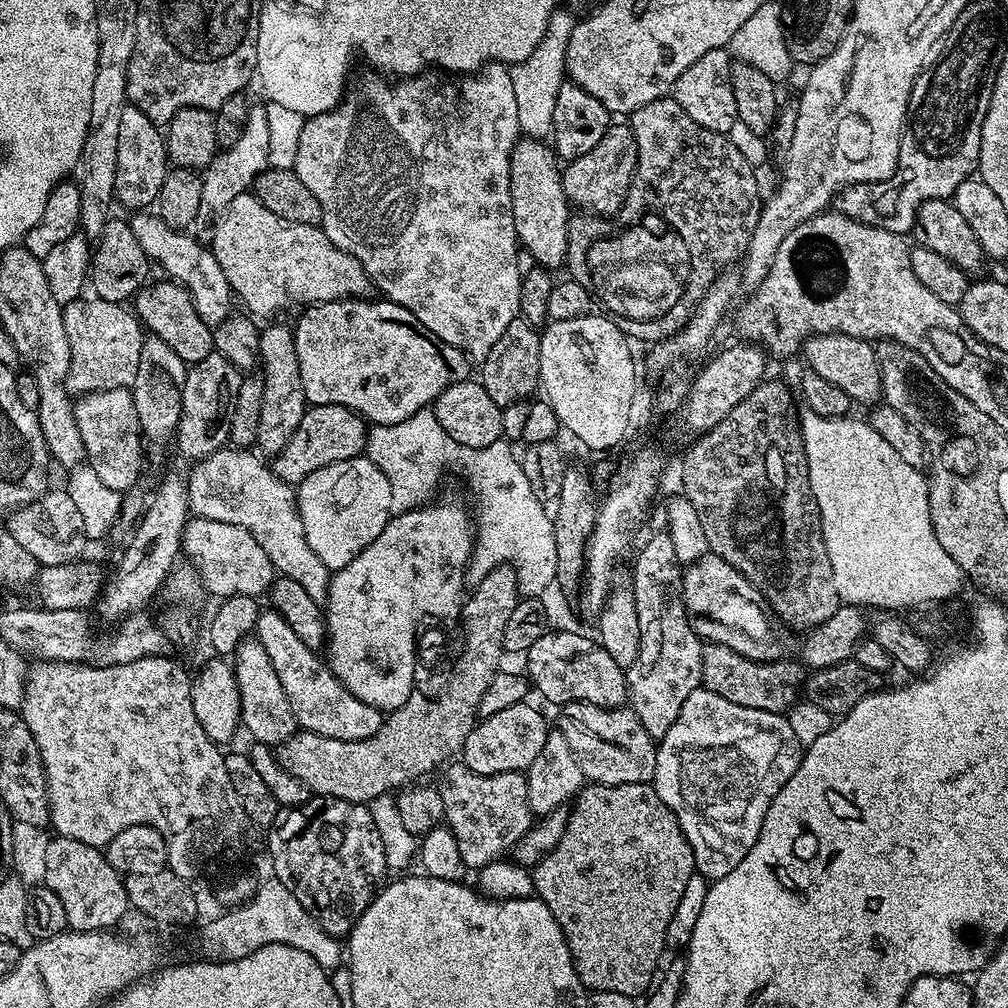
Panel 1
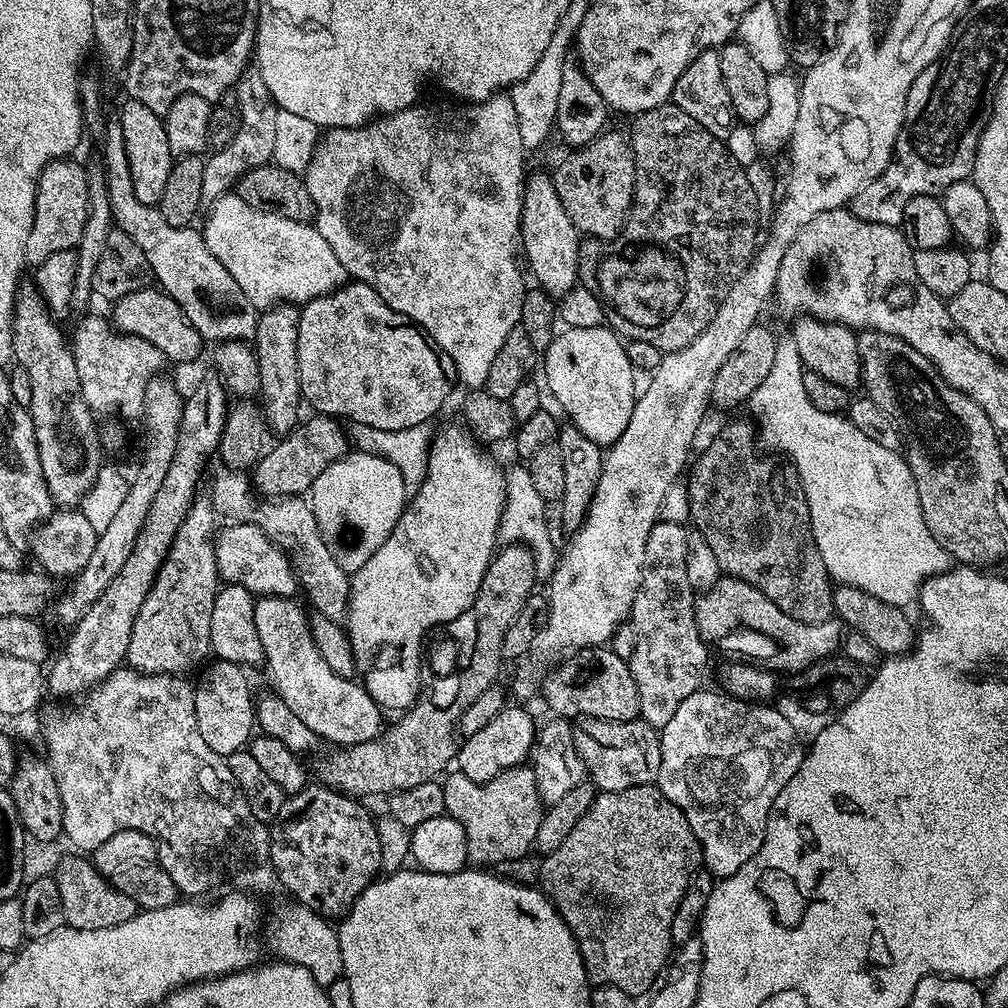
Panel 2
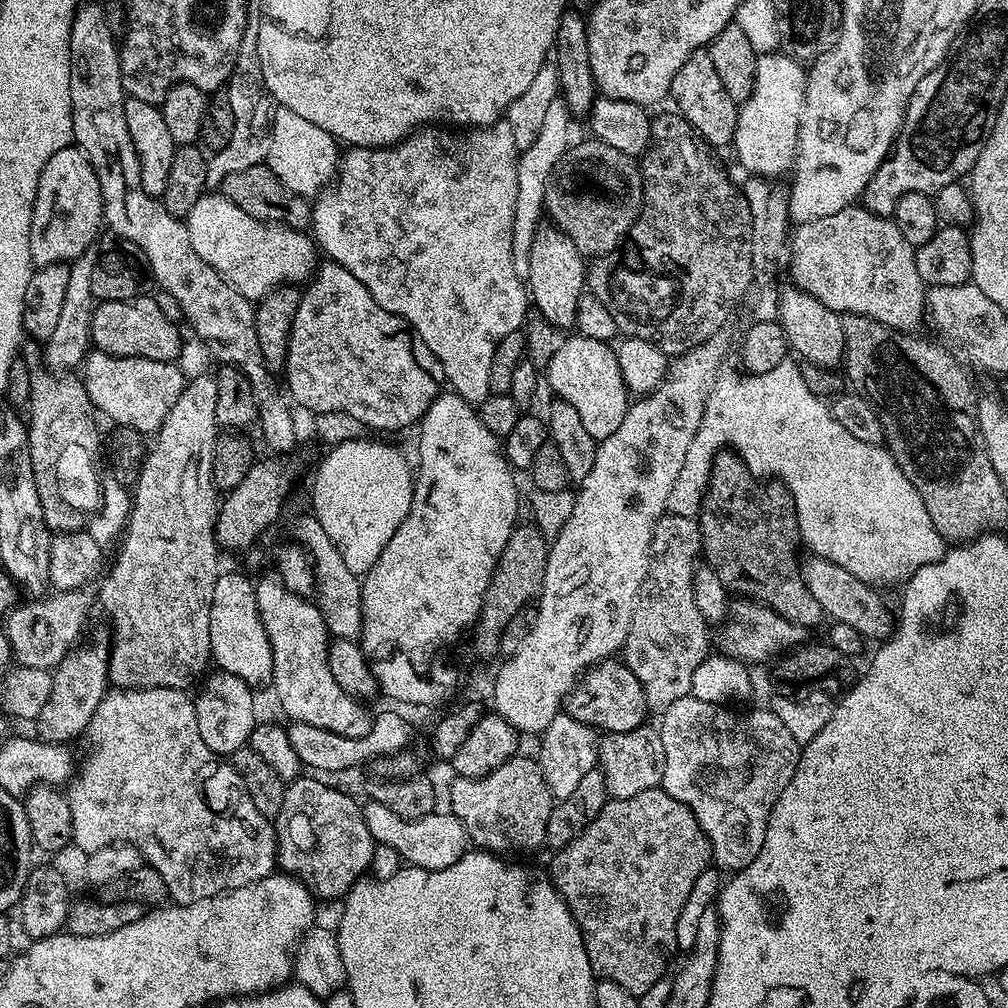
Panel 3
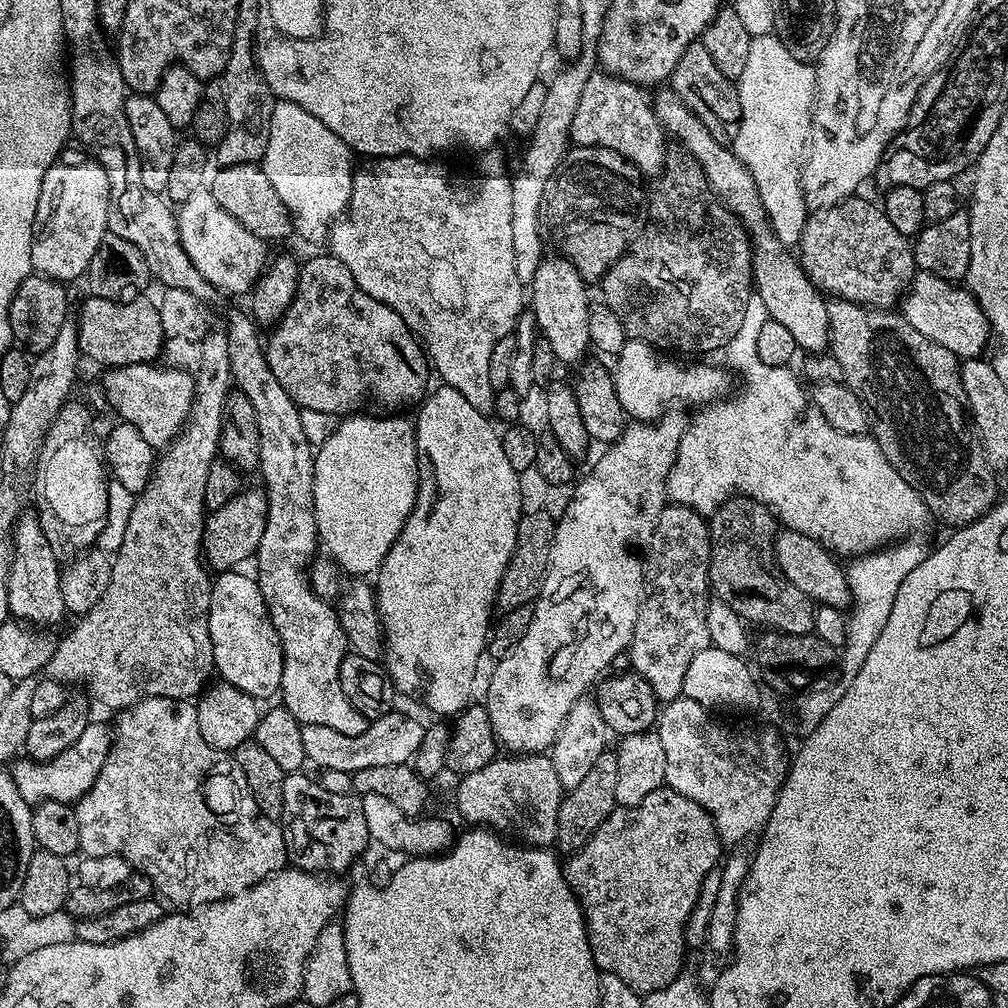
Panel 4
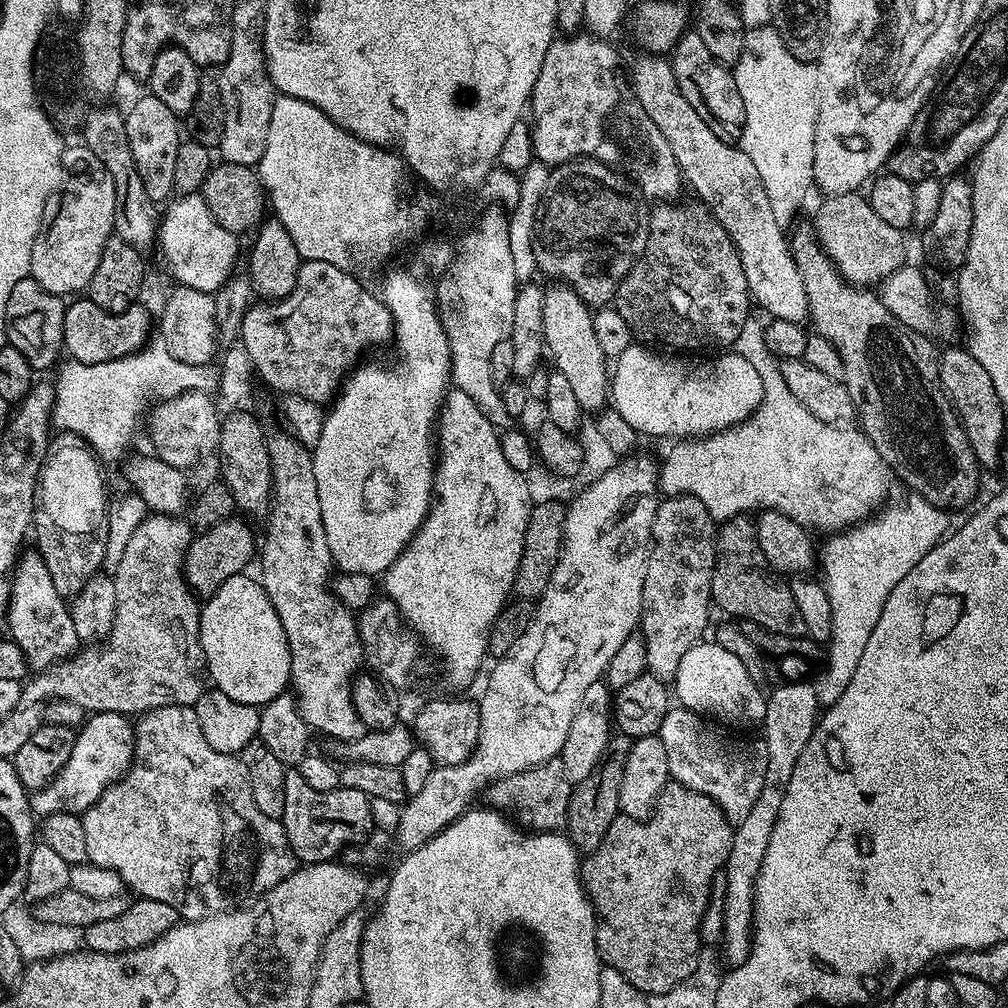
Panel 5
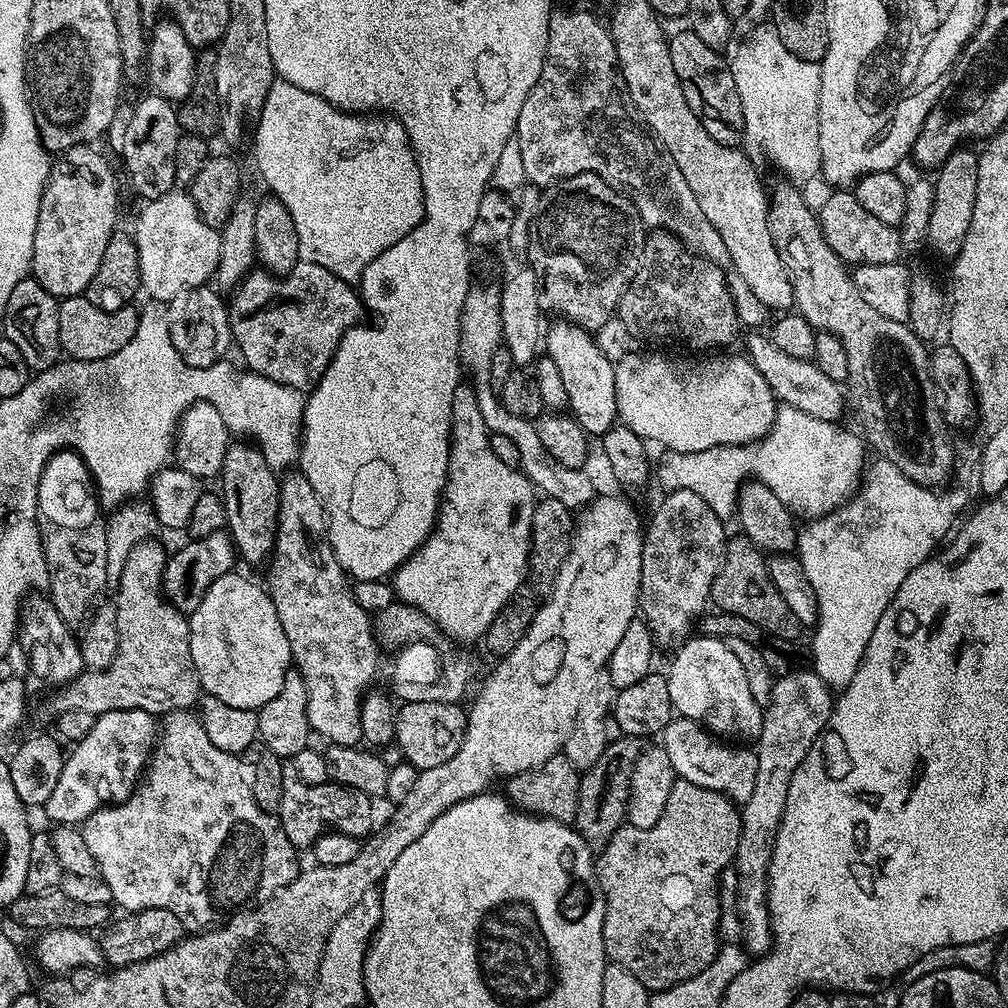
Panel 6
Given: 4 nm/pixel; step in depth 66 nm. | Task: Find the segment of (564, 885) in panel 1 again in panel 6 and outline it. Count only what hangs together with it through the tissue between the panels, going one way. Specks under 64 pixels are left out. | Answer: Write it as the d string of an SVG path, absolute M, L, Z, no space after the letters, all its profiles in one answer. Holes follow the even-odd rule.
M676 779L670 790L670 798L662 810L662 818L654 822L649 828L635 828L633 824L625 823L610 838L607 846L599 852L594 860L596 882L600 886L600 893L604 895L604 925L602 938L604 939L604 954L611 963L622 966L622 970L630 970L648 988L649 993L664 991L672 986L677 986L688 978L694 977L700 970L705 970L716 956L718 949L718 933L720 931L720 876L724 868L729 867L735 858L738 848L740 832L741 809L735 800L723 796L718 790L706 790L706 786L694 786L694 782Z

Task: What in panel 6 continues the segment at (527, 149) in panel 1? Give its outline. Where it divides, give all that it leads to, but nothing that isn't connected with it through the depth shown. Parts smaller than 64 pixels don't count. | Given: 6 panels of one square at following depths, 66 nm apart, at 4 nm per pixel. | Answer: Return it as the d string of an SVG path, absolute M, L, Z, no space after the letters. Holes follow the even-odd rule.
M560 318L546 332L546 355L558 362L558 371L564 375L566 394L570 401L570 414L589 434L603 434L614 423L614 361L598 350L595 335L585 328Z

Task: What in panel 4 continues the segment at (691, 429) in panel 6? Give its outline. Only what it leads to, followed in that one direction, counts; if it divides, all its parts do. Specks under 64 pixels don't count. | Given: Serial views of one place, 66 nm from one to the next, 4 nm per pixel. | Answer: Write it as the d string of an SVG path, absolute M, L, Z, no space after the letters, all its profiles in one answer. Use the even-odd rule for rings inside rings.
M625 339L622 350L615 353L616 393L625 417L636 422L655 422L673 407L675 400L705 406L729 395L733 377L727 367L711 368L708 364L679 364L671 355L641 340Z

